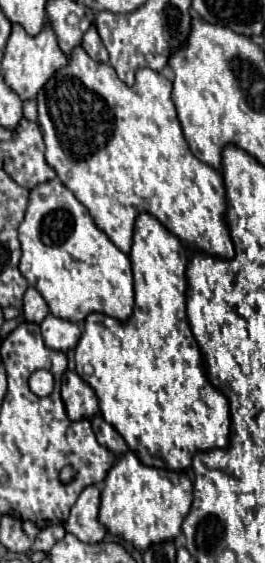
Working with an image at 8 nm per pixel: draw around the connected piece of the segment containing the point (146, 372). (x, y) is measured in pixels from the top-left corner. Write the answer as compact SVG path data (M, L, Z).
M140 214L134 224L134 244L130 250L134 272L134 314L126 324L104 314L90 314L76 346L76 372L94 388L102 418L120 432L142 464L164 470L170 468L174 472L188 472L196 450L206 452L210 448L228 448L230 434L226 398L206 380L202 354L186 318L188 260L188 250L174 234L170 234L154 216Z

